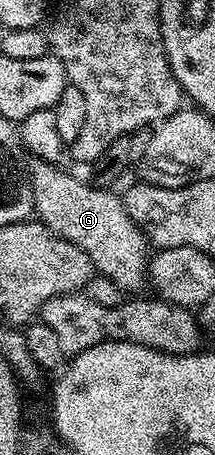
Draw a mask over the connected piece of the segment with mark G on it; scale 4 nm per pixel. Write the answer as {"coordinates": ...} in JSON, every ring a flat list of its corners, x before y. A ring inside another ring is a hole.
{"coordinates":[[30,158,27,163,29,184,33,194,36,218,60,239,71,241,93,262,96,274,111,277,126,293,141,293,147,287,147,268,151,258,151,244,145,234,127,217,127,209,120,194,84,183,60,166,42,159]]}

